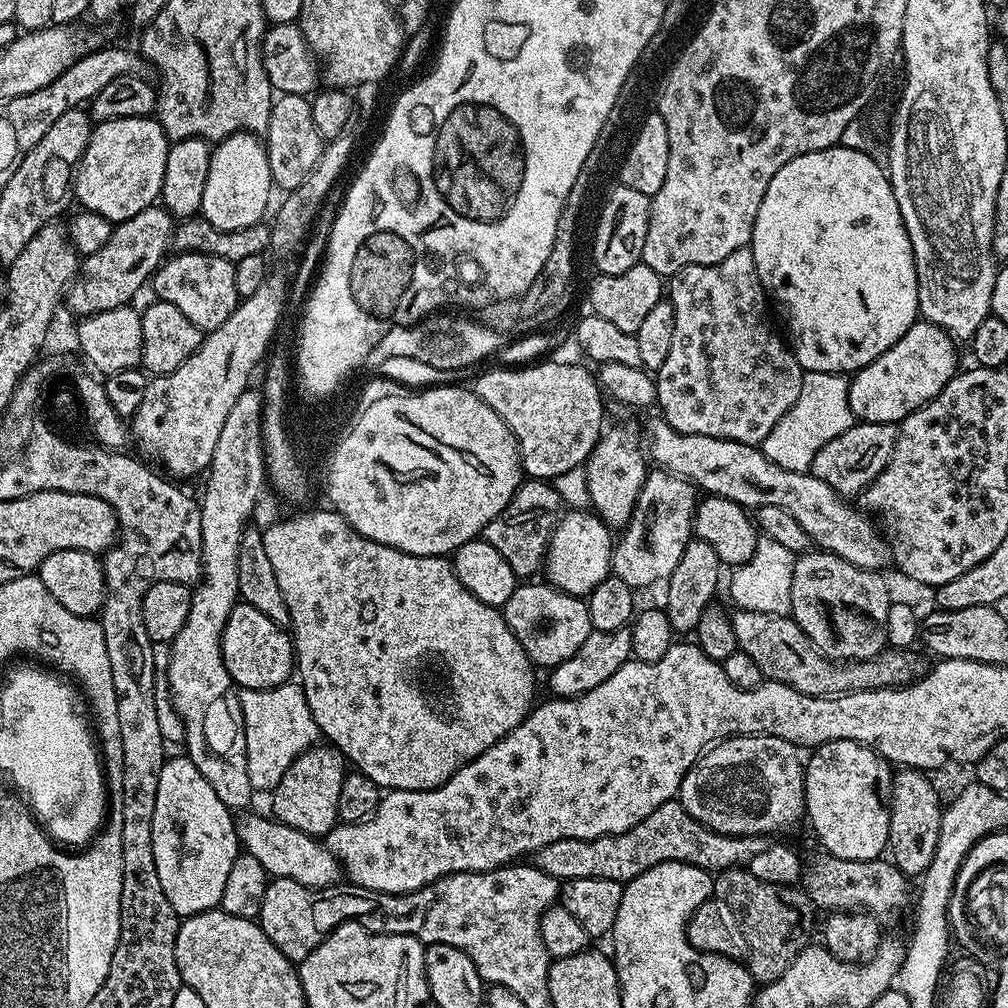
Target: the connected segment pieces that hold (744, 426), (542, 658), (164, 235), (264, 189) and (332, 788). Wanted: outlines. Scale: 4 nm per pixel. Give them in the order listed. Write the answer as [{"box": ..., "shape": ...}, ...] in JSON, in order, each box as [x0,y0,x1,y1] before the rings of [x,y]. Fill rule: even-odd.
[{"box":[655,247,804,446],"shape":[[[751,247],[734,250],[722,262],[717,264],[692,264],[679,273],[678,281],[680,285],[676,288],[676,300],[674,299],[674,323],[671,325],[672,341],[670,342],[670,354],[666,354],[666,362],[655,373],[656,381],[656,404],[664,411],[663,423],[668,424],[676,432],[682,434],[698,434],[699,436],[709,436],[719,440],[733,440],[743,444],[755,444],[760,446],[766,437],[774,430],[774,426],[779,422],[787,411],[798,402],[802,382],[804,381],[804,369],[796,361],[796,355],[787,343],[780,341],[778,333],[772,329],[772,324],[768,321],[769,297],[758,278],[758,270],[754,266],[754,254]]]},{"box":[502,583,594,670],"shape":[[[521,583],[504,603],[502,615],[533,665],[551,670],[566,662],[594,631],[590,610],[581,597],[567,596],[547,583]]]},{"box":[67,206,174,318],"shape":[[[153,206],[134,214],[134,218],[126,218],[119,221],[113,227],[106,246],[102,246],[94,254],[83,257],[74,279],[67,285],[68,308],[76,315],[76,318],[85,318],[98,315],[102,311],[114,310],[116,307],[127,305],[131,296],[143,286],[149,283],[150,277],[162,263],[162,255],[167,251],[168,239],[174,229],[174,220],[163,207]]]},{"box":[200,136,274,233],"shape":[[[259,136],[251,140],[226,139],[211,149],[200,212],[220,233],[238,233],[264,220],[262,218],[268,208],[268,195],[274,192],[268,149],[265,146],[265,141]]]},{"box":[271,747,346,838],"shape":[[[309,747],[301,753],[271,793],[275,819],[315,838],[323,837],[338,823],[338,794],[342,794],[346,771],[345,761],[335,748],[318,747]]]}]

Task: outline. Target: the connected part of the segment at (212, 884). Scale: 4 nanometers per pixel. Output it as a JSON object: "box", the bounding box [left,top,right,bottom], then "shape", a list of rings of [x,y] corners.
{"box":[153,836,242,918],"shape":[[[204,836],[204,840],[156,840],[153,848],[154,864],[162,890],[174,906],[176,915],[181,918],[196,916],[215,909],[221,903],[226,878],[230,875],[235,856],[232,848],[238,852],[242,845],[239,841],[232,844],[233,836]]]}

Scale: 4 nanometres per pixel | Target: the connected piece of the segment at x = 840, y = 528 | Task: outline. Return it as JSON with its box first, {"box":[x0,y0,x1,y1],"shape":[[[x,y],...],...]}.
{"box":[764,460,893,572],"shape":[[[772,460],[768,461],[768,464],[771,462],[776,472],[784,471],[784,476],[796,474],[796,480],[788,480],[788,492],[784,492],[780,500],[764,500],[764,506],[776,506],[778,509],[786,510],[813,540],[813,543],[818,543],[815,545],[819,549],[832,552],[860,569],[882,572],[885,571],[884,568],[889,569],[893,565],[893,555],[886,554],[887,545],[875,537],[867,521],[862,520],[859,524],[859,515],[845,506],[847,503],[839,496],[839,493],[836,493],[833,488],[828,488],[821,479],[809,473],[784,469]]]}

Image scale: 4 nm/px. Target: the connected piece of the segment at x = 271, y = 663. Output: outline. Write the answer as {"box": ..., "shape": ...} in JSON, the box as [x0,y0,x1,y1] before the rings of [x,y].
{"box":[221,602,294,689],"shape":[[[238,602],[232,607],[224,627],[221,648],[226,670],[232,675],[232,683],[241,689],[277,688],[291,677],[288,676],[291,672],[293,675],[294,644],[289,633],[266,614],[262,614],[262,610],[254,610],[254,606],[249,604]]]}

